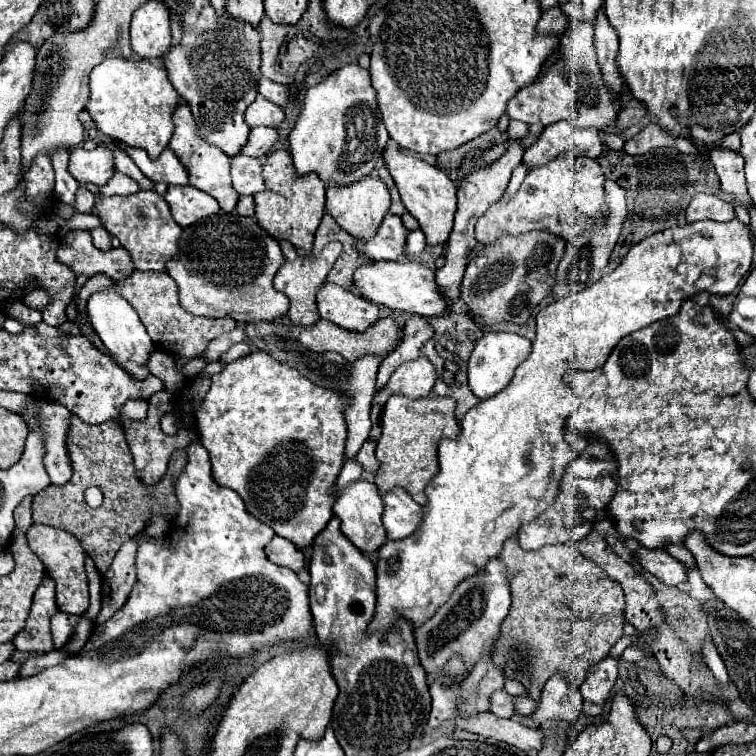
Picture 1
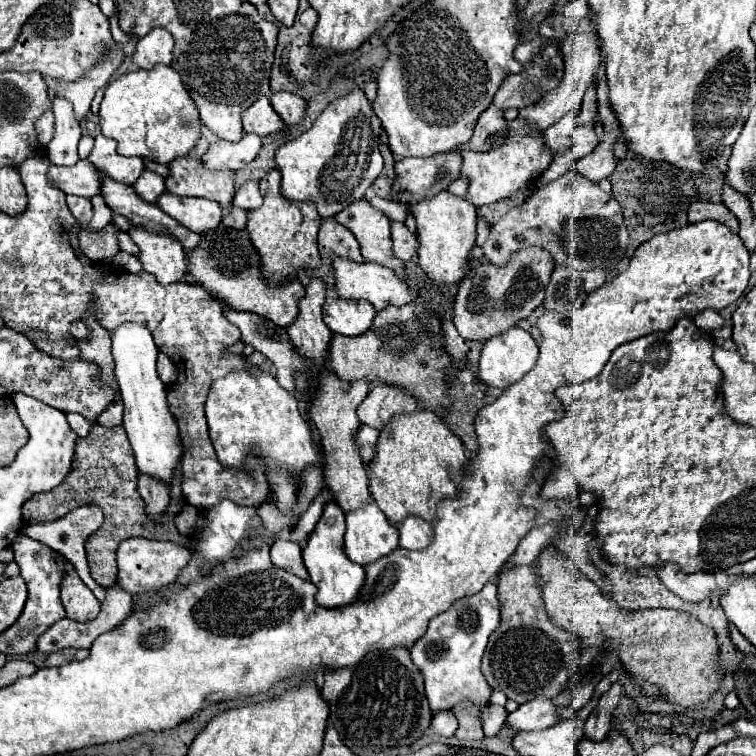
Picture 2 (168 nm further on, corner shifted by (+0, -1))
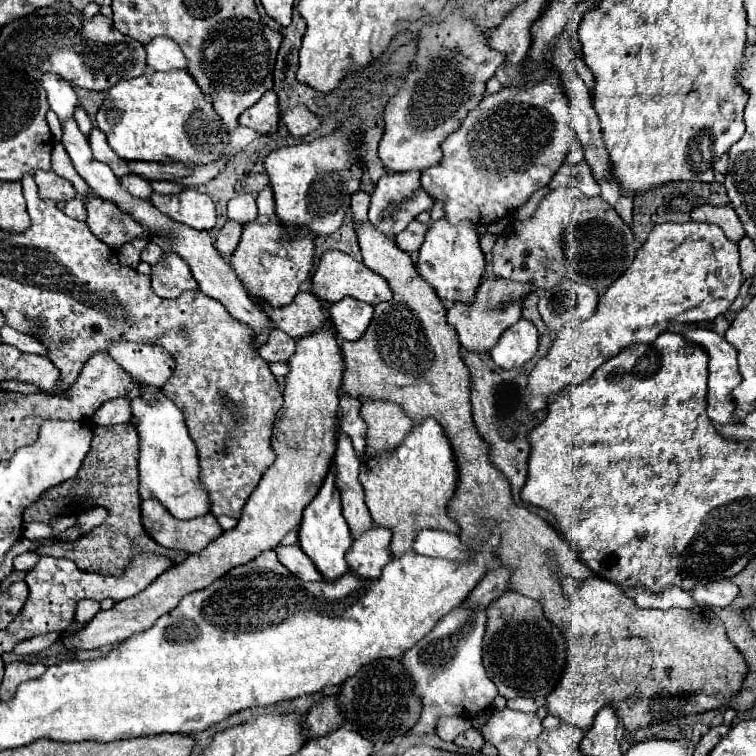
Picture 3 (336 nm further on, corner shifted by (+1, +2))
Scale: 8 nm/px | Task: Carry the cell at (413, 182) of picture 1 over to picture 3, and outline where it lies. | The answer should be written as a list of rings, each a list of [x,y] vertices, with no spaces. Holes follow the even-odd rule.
[[[447,217],[433,221],[419,249],[417,271],[437,291],[441,299],[463,301],[469,305],[485,271],[485,257],[479,247],[477,225],[473,225],[473,221],[459,221],[455,227],[449,225]]]

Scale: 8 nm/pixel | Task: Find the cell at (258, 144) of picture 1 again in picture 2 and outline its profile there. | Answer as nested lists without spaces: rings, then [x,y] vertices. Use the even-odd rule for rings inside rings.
[[[244,134],[240,142],[218,140],[206,150],[202,162],[208,170],[222,170],[222,168],[242,170],[256,158],[260,148],[262,148],[262,138],[254,134]]]

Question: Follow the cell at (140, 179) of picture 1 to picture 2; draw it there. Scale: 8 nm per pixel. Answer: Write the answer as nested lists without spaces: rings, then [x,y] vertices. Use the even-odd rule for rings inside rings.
[[[98,134],[92,154],[88,158],[92,164],[96,164],[102,172],[112,176],[116,182],[122,184],[134,184],[138,176],[144,170],[144,160],[142,158],[124,158],[116,152],[114,140]]]

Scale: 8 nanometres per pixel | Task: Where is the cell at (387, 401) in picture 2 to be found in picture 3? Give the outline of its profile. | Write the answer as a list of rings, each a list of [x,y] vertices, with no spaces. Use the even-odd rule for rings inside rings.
[[[361,399],[361,417],[367,423],[367,453],[393,451],[413,429],[413,421],[397,403]]]

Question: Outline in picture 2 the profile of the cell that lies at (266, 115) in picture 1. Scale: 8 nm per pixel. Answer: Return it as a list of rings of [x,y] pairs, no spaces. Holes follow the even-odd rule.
[[[262,96],[248,110],[242,112],[242,126],[244,126],[244,132],[252,132],[252,134],[258,134],[258,136],[268,136],[268,134],[278,132],[280,128],[284,128],[284,122],[274,112],[274,108],[270,104],[270,98]]]

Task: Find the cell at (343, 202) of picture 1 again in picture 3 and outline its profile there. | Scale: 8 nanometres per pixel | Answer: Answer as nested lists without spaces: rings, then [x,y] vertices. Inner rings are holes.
[[[355,223],[355,233],[359,237],[359,247],[363,253],[363,263],[379,273],[391,287],[393,299],[389,303],[379,303],[375,307],[375,321],[367,327],[365,335],[357,341],[341,341],[341,353],[345,361],[343,371],[343,391],[353,397],[383,399],[393,401],[405,409],[413,423],[423,421],[425,417],[437,419],[449,437],[457,467],[459,467],[459,485],[449,501],[449,513],[461,527],[463,545],[477,549],[481,539],[487,537],[487,529],[481,525],[485,519],[497,521],[497,533],[501,535],[501,545],[497,547],[497,557],[503,565],[511,567],[509,589],[515,589],[521,595],[537,599],[543,607],[545,617],[563,631],[569,649],[569,661],[561,683],[545,699],[549,715],[559,715],[565,723],[581,727],[587,731],[593,723],[593,717],[603,705],[613,705],[619,713],[623,725],[631,731],[659,721],[677,719],[689,713],[703,713],[715,707],[721,707],[741,689],[743,675],[747,673],[747,663],[737,647],[727,639],[723,623],[715,617],[709,607],[693,609],[639,609],[629,597],[625,597],[619,587],[613,587],[611,581],[599,579],[589,567],[579,559],[573,547],[537,513],[529,511],[525,505],[517,505],[509,493],[509,481],[501,475],[489,461],[489,447],[477,435],[471,419],[471,401],[469,401],[469,369],[459,355],[459,339],[455,329],[445,319],[445,307],[441,305],[435,289],[423,281],[411,261],[411,257],[401,251],[391,237],[377,233],[365,223]],[[571,577],[579,583],[579,589],[573,595],[563,591],[563,581]]]

